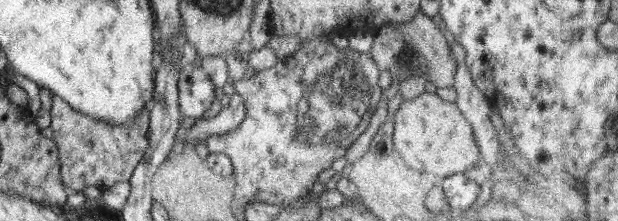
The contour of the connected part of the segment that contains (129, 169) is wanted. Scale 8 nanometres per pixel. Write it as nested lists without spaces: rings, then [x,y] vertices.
[[[56,95],[52,97],[52,107],[49,112],[53,139],[59,151],[62,182],[77,192],[83,191],[86,187],[105,190],[118,181],[129,181],[151,145],[148,107],[141,109],[138,117],[129,125],[113,125],[84,115]]]

